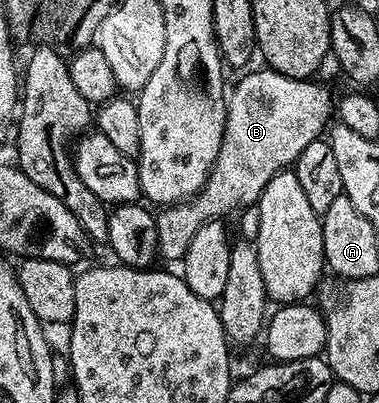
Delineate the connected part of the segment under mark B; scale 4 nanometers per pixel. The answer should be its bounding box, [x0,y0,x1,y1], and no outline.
[155,68,333,262]

